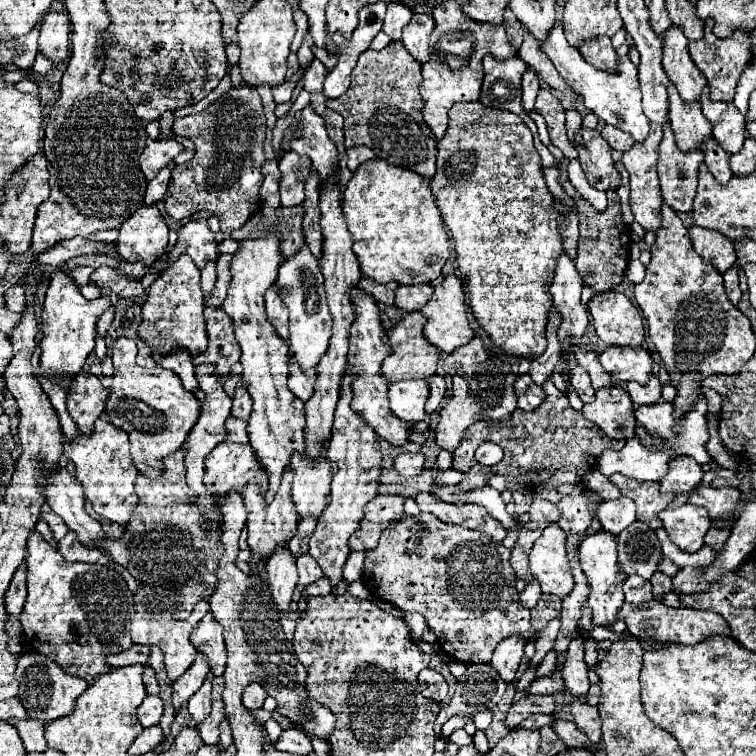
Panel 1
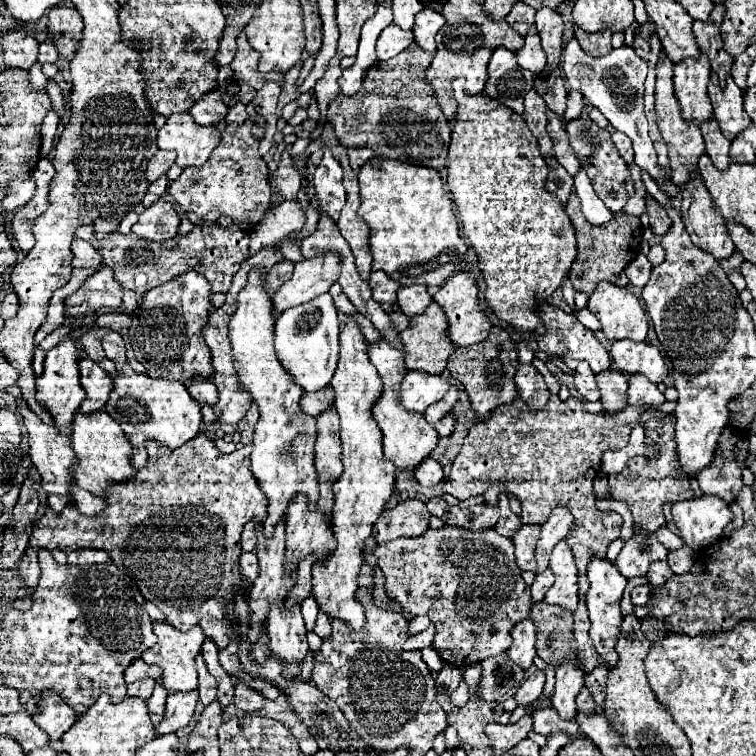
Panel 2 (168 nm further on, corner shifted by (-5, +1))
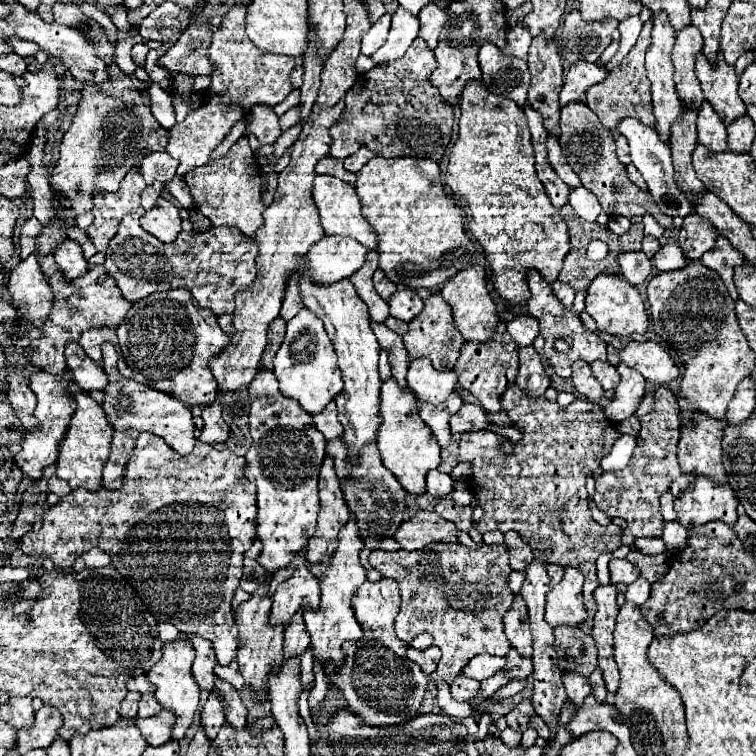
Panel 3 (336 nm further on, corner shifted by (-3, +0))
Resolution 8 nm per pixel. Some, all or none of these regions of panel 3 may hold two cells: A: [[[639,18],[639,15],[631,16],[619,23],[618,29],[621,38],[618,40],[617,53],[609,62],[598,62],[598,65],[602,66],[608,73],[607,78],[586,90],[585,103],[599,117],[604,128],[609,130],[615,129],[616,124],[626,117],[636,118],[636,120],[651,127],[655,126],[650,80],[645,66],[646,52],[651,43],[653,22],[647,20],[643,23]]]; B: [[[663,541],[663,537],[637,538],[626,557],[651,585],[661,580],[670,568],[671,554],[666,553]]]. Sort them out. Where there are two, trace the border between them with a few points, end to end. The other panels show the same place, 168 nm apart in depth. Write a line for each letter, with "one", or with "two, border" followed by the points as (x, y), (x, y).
A: two, border (643, 23), (635, 43), (618, 65), (608, 73)
B: two, border (633, 546), (648, 555), (665, 553)

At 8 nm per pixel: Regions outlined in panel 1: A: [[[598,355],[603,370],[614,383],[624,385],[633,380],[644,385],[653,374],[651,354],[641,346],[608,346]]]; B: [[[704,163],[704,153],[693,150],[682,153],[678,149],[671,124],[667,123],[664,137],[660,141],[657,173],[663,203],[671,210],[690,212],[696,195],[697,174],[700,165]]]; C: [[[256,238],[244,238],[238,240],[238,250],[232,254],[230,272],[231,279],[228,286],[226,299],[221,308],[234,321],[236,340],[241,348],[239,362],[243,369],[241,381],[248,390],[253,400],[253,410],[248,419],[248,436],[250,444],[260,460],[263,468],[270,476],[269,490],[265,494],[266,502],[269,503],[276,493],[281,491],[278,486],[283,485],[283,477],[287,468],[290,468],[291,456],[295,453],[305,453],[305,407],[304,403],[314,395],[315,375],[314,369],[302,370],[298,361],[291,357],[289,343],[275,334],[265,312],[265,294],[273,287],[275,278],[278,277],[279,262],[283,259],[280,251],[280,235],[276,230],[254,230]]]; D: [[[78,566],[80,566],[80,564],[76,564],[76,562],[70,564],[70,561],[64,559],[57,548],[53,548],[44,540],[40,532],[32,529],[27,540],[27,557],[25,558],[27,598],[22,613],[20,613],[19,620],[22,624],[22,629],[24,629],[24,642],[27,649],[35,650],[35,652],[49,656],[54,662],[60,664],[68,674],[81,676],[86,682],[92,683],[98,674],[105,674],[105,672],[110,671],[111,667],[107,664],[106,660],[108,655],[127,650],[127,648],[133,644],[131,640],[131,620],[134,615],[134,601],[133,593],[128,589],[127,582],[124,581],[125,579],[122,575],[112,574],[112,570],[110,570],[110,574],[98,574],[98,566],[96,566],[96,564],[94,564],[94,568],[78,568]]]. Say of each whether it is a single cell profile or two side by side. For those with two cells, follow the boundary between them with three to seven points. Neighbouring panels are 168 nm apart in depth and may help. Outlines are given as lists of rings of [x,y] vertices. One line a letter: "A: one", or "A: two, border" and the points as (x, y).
A: one
B: one
C: two, border (291, 357), (288, 360), (289, 373), (286, 384), (304, 402)
D: one

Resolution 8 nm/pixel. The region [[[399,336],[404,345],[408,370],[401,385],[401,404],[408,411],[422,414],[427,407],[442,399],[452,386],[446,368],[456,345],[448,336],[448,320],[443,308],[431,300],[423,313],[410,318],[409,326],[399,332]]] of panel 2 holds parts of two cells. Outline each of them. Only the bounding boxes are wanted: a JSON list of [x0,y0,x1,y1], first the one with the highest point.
[[399,300,456,375],[401,370,451,414]]

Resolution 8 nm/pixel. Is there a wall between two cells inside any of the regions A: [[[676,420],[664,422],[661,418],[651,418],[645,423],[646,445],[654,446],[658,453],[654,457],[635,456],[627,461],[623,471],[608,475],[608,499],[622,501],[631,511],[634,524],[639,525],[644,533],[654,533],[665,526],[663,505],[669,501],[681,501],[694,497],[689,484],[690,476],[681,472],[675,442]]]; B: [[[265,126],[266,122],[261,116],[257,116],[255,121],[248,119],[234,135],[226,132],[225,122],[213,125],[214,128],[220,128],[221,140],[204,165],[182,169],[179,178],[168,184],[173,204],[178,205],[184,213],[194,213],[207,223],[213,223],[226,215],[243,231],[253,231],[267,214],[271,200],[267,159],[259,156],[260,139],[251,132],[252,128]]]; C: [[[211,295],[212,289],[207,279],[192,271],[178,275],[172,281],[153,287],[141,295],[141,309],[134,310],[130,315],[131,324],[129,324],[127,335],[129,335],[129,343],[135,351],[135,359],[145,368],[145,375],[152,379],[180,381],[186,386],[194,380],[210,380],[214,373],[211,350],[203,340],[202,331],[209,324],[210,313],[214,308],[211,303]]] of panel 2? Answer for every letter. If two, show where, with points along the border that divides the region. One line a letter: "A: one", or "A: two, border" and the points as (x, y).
A: one
B: one
C: one

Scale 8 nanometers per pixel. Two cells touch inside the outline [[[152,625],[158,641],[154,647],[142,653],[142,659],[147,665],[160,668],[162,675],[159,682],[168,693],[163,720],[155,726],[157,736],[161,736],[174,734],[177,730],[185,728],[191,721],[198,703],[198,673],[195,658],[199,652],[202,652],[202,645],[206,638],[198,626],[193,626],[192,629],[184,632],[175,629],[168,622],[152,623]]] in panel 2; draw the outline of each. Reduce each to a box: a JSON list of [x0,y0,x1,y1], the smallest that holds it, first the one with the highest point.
[[142,622,206,694],[155,691,197,736]]

